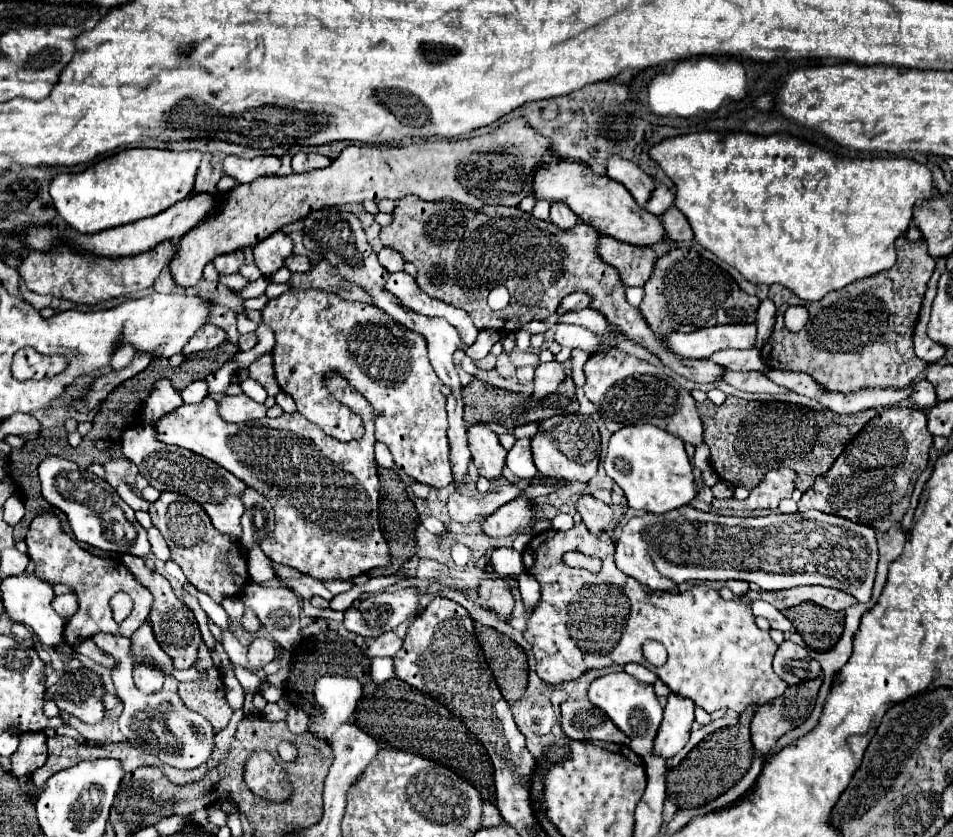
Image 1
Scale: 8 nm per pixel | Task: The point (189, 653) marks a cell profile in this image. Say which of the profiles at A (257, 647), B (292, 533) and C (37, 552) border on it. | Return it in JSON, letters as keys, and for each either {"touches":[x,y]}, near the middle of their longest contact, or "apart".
{"A":"apart","B":"apart","C":{"touches":[142,585]}}

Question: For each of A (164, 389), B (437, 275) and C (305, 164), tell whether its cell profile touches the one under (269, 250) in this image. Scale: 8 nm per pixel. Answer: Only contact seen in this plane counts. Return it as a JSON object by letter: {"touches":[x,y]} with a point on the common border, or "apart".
{"A":"apart","B":"apart","C":"apart"}

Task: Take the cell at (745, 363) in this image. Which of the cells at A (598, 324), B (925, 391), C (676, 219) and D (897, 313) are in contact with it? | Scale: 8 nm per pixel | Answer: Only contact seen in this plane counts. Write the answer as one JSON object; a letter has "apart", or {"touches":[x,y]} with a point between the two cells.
{"A":"apart","B":"apart","C":"apart","D":{"touches":[762,359]}}

